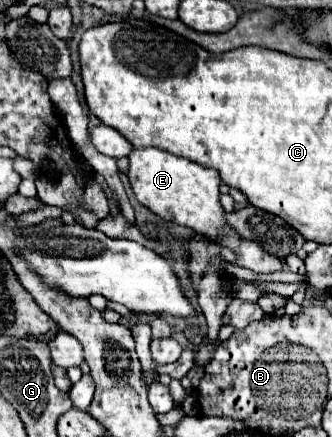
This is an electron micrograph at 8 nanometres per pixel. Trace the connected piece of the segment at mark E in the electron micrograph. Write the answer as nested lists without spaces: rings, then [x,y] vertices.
[[[156,147],[132,149],[128,159],[128,179],[136,199],[142,205],[146,205],[150,211],[154,211],[166,221],[188,227],[232,251],[238,251],[242,237],[226,221],[226,213],[220,205],[220,175],[216,169],[202,167],[198,163],[192,163]]]

